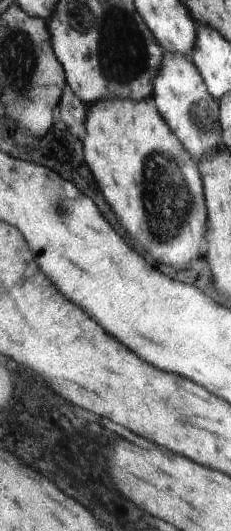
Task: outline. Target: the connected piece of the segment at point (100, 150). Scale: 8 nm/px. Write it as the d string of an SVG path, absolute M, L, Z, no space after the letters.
M152 96L144 98L143 100L123 100L123 99L103 99L101 104L93 104L91 106L91 118L89 118L89 112L87 112L87 118L85 118L85 130L87 130L87 138L85 138L85 160L95 176L95 180L99 182L101 186L101 192L107 200L107 204L113 208L113 212L117 214L119 222L125 226L125 230L137 240L141 242L149 254L173 268L185 268L191 260L195 260L199 254L201 254L201 240L205 236L205 228L207 228L207 210L205 210L205 200L203 200L203 184L201 184L201 176L199 176L199 170L195 166L195 162L191 160L191 155L187 152L184 146L181 146L182 142L177 140L177 135L172 131L172 128L164 120L156 108L156 102Z

